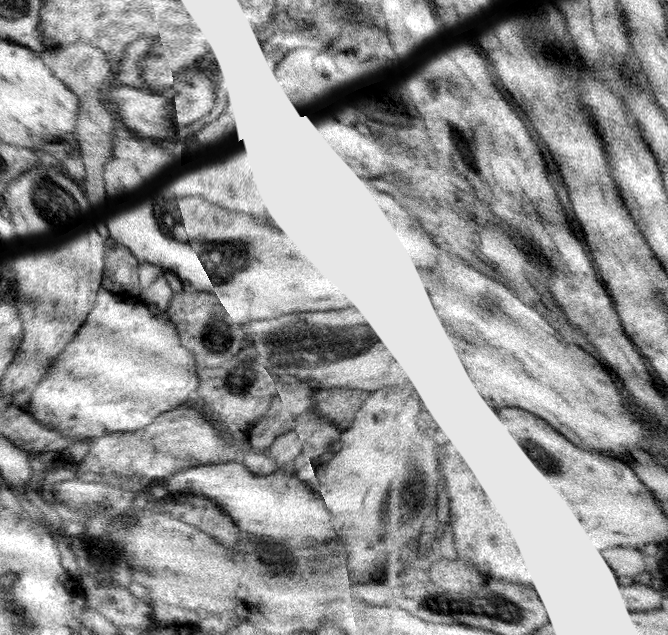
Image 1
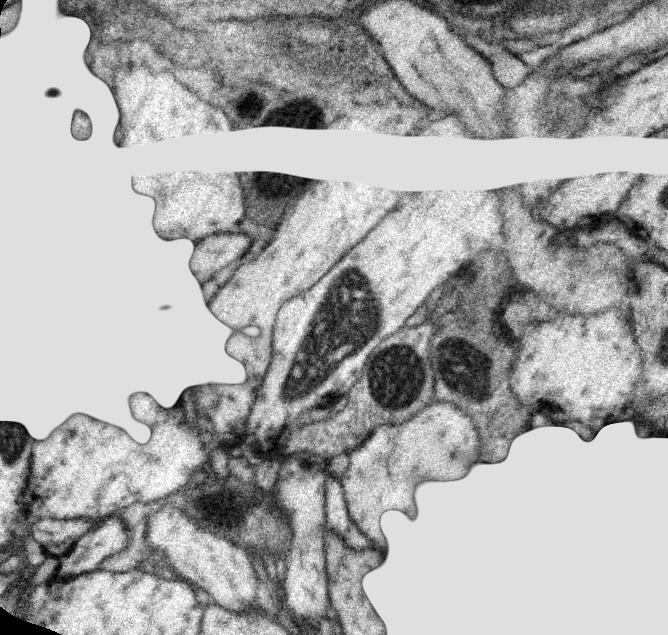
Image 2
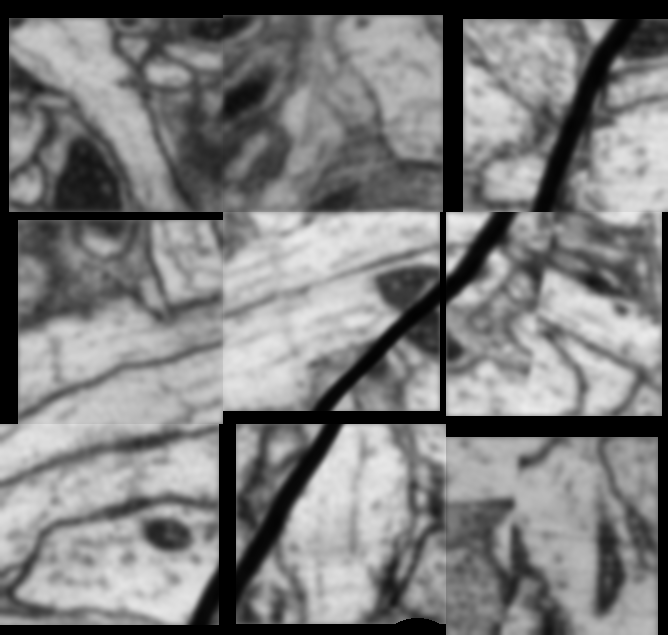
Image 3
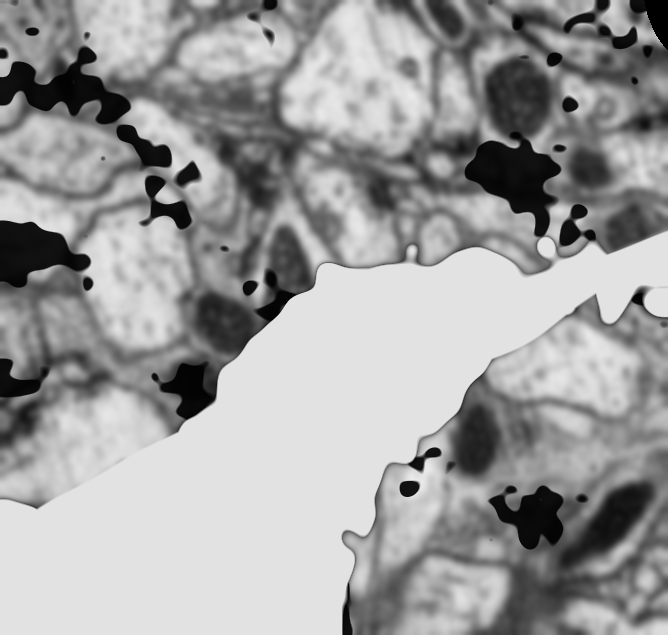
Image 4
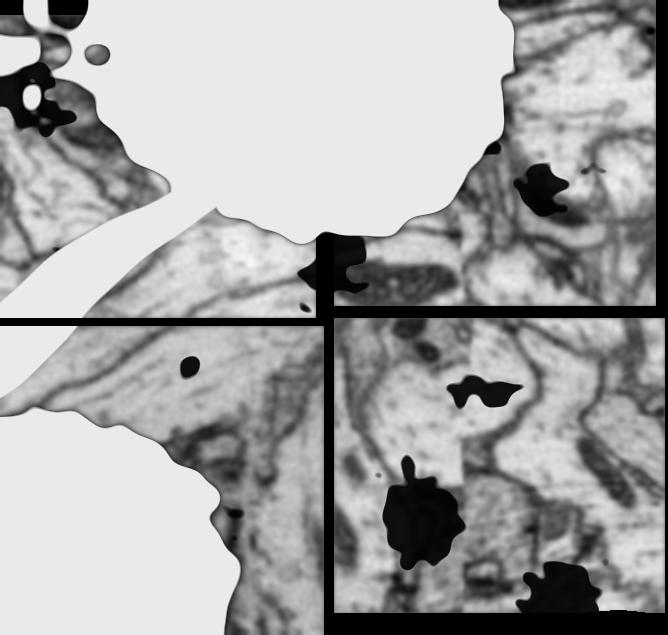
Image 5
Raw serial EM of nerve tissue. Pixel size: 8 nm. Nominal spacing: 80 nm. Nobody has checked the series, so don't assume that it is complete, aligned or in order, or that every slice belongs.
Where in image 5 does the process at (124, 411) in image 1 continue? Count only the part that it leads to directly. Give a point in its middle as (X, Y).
(425, 428)

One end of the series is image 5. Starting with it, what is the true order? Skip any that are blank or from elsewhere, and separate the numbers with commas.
5, 3, 4, 2, 1

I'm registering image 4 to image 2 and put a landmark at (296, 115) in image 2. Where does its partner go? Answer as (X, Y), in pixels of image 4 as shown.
(480, 454)

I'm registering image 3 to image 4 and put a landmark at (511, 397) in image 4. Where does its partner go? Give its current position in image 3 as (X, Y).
(383, 143)

